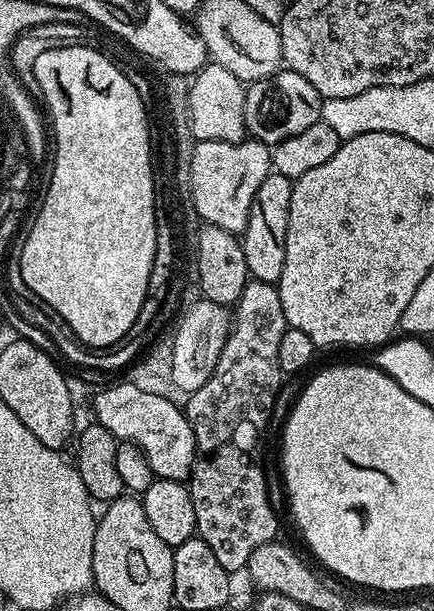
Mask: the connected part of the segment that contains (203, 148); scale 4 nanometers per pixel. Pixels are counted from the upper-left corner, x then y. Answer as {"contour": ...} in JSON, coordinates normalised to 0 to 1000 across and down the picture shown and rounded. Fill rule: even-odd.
{"contour":[[[452,231],[435,282],[435,326],[449,334],[447,354],[461,363],[509,372],[509,378],[558,385],[574,365],[574,345],[583,339],[592,306],[601,306],[601,293],[611,293],[622,282],[624,244],[601,231]]]}

